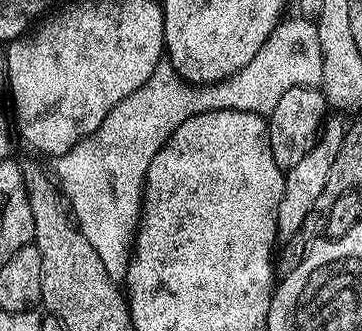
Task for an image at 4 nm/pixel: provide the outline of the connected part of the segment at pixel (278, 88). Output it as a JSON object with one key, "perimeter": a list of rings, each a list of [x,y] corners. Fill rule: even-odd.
{"perimeter":[[[294,18],[295,20],[282,19],[278,23],[275,30],[271,30],[271,34],[267,38],[267,42],[263,42],[263,46],[259,46],[259,54],[255,54],[255,58],[251,58],[251,62],[247,62],[247,66],[243,66],[243,70],[239,70],[227,80],[221,80],[218,84],[210,84],[208,86],[196,86],[181,79],[173,65],[168,62],[162,62],[151,74],[151,78],[147,78],[147,82],[143,86],[139,86],[139,90],[135,90],[135,94],[131,94],[119,104],[115,106],[115,110],[111,110],[111,114],[103,120],[103,126],[98,132],[92,132],[87,138],[83,138],[71,150],[60,153],[56,157],[57,172],[56,179],[59,181],[60,191],[63,193],[64,199],[67,201],[68,207],[71,209],[72,215],[75,217],[75,223],[80,228],[81,233],[87,238],[87,242],[91,242],[91,246],[95,246],[95,254],[99,254],[99,258],[103,261],[103,266],[107,266],[107,274],[112,280],[121,282],[126,279],[127,269],[130,267],[131,257],[135,252],[135,245],[139,239],[139,229],[143,224],[143,201],[146,199],[146,185],[149,179],[149,172],[153,160],[159,154],[159,150],[171,137],[179,130],[179,126],[183,126],[183,122],[196,118],[201,112],[214,112],[215,110],[223,110],[230,108],[231,110],[239,110],[240,112],[250,112],[251,114],[259,114],[268,118],[275,110],[275,106],[279,103],[279,98],[283,98],[283,94],[287,94],[287,90],[292,88],[316,88],[323,82],[323,50],[319,50],[319,34],[317,33],[317,25],[312,19]]]}

